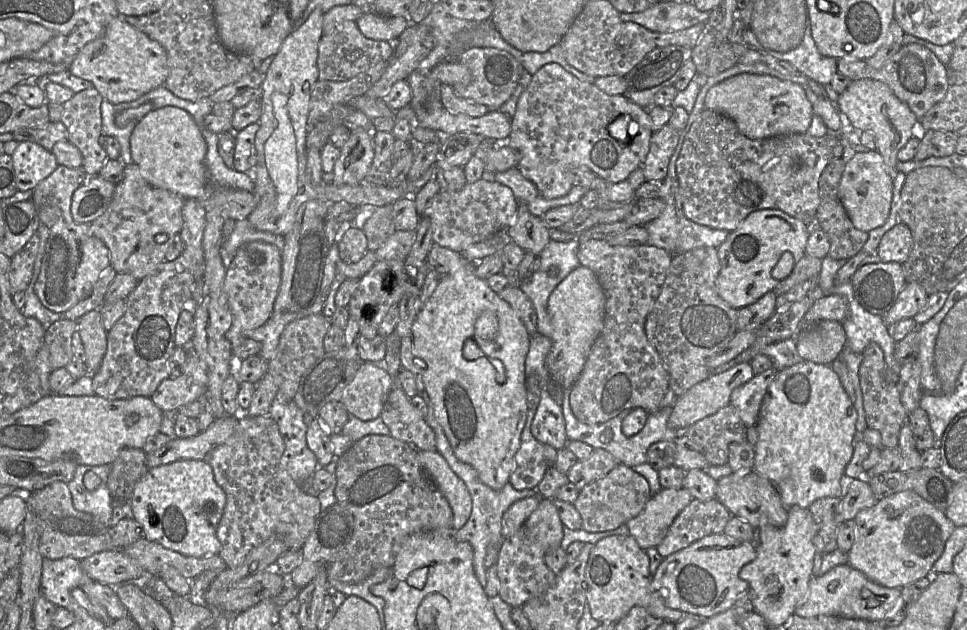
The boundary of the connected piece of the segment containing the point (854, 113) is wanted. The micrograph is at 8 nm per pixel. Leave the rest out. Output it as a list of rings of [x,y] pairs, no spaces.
[[[861,79],[852,81],[844,92],[839,94],[838,109],[851,121],[852,125],[862,131],[873,134],[876,138],[876,150],[881,154],[886,172],[894,179],[897,174],[897,154],[908,140],[918,133],[918,118],[908,105],[902,102],[888,85],[877,80]]]

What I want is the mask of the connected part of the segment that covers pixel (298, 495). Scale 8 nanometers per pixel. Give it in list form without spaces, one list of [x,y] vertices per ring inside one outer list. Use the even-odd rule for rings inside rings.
[[[246,415],[239,416],[234,434],[224,444],[213,448],[203,459],[212,467],[216,483],[226,494],[226,504],[216,529],[216,536],[221,543],[219,555],[229,568],[239,566],[254,547],[273,534],[284,538],[287,551],[301,550],[320,513],[318,497],[308,494],[297,486],[283,467],[281,458],[284,448],[277,423],[270,415]]]

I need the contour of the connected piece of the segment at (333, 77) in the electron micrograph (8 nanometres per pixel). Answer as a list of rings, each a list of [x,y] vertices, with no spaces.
[[[344,21],[335,29],[324,34],[318,44],[318,80],[345,81],[369,70],[380,61],[393,57],[394,43],[386,40],[372,40],[359,30],[356,21]]]

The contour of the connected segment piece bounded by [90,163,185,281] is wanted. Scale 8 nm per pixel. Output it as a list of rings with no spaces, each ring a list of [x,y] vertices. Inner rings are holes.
[[[136,164],[126,165],[123,178],[116,184],[108,209],[90,223],[91,235],[105,243],[109,249],[110,266],[117,273],[130,274],[140,281],[155,274],[166,261],[166,252],[183,227],[184,202],[185,199],[174,192],[151,186]],[[128,208],[133,210],[133,216],[124,219],[121,212]],[[157,234],[164,234],[166,240],[157,242]]]

